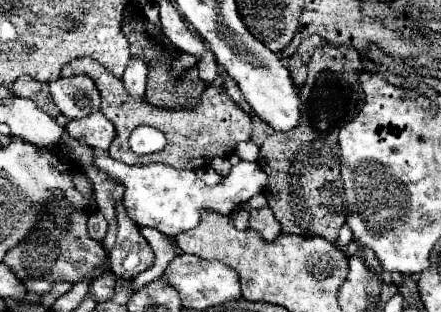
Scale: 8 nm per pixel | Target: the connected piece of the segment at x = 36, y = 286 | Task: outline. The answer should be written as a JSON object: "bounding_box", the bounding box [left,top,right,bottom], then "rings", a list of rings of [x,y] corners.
{"bounding_box":[23,281,51,295],"rings":[[[23,281],[23,285],[27,291],[37,293],[37,295],[45,295],[47,291],[51,291],[51,283],[47,281]]]}

